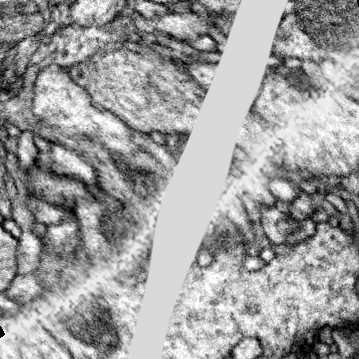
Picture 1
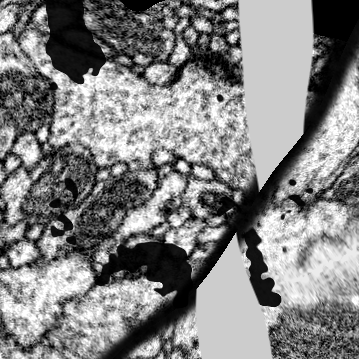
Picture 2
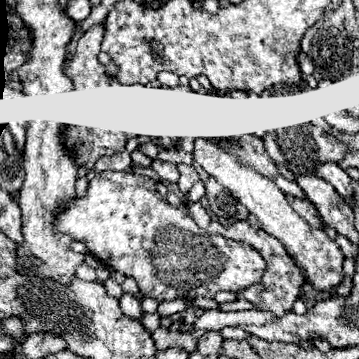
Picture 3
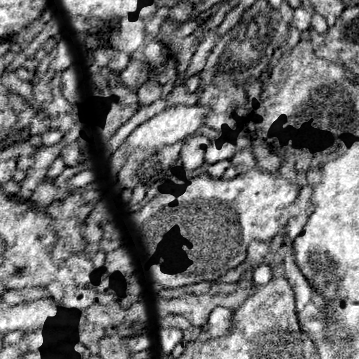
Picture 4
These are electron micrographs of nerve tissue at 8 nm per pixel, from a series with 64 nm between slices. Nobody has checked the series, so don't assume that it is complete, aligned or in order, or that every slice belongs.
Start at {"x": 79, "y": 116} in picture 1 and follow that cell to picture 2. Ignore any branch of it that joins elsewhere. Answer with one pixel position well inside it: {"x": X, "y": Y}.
{"x": 29, "y": 296}

